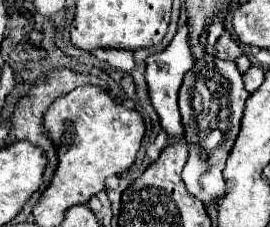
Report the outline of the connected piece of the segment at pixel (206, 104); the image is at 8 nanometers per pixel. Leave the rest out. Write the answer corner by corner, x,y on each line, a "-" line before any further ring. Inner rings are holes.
202,31
200,35
200,47
204,55
186,73
186,79
182,83
182,91
178,97
182,123
186,129
186,145
188,145
188,163
182,171
182,179
186,183
186,189
196,199
200,199
202,203
218,205
218,201
226,195
226,187
224,187
226,183
224,183
222,171
232,151
232,145
238,137
244,101
248,99
248,93
244,89
242,75
236,63
226,63
208,55
206,35
208,31

